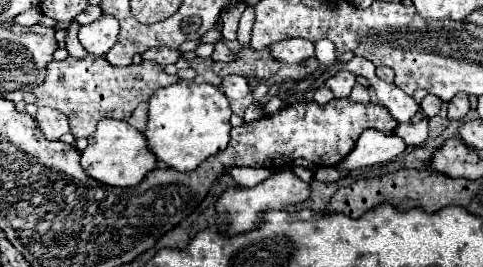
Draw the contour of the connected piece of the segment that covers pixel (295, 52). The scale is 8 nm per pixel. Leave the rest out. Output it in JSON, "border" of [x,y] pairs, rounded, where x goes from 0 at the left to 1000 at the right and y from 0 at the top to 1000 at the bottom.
{"border":[[[596,146],[592,161],[559,169],[559,191],[563,191],[567,221],[576,221],[584,236],[621,243],[634,221],[650,213],[650,161],[642,161],[634,146]]]}

